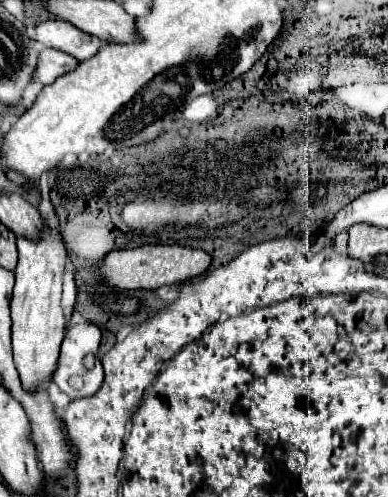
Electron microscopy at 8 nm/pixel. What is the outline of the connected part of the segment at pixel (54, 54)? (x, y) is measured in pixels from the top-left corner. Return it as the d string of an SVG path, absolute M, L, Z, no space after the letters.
M42 48L38 52L38 64L32 72L32 82L40 84L52 84L60 74L66 74L68 70L74 70L78 62L74 58L68 58L68 54L60 54L52 48Z

